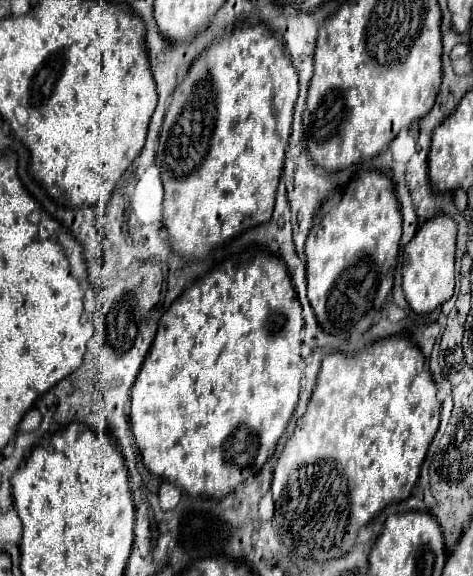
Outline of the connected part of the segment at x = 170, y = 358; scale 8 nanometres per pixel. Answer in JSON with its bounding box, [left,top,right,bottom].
[129,249,303,501]

